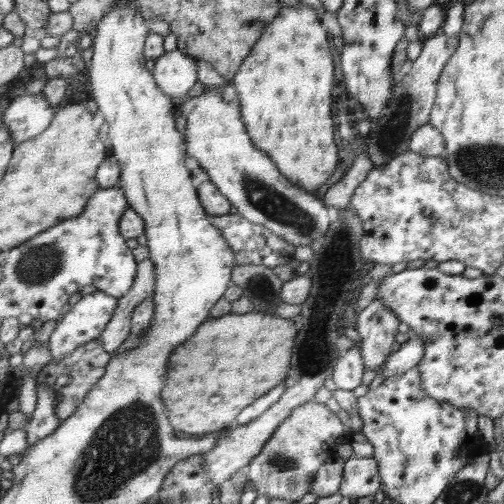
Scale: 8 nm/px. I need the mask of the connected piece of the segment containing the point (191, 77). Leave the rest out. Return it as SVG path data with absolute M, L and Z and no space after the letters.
M179 49L162 56L153 72L160 88L177 99L186 97L199 80L198 61Z

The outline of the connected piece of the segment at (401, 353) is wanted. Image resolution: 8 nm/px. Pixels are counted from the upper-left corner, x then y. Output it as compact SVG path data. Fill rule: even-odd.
M412 335L396 352L390 354L382 372L384 378L390 378L414 368L421 361L424 351L424 341L419 336Z

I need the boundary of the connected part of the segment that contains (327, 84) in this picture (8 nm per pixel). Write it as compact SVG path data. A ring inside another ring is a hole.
M306 3L285 6L263 30L251 55L236 71L236 96L256 147L272 156L279 171L300 190L313 193L338 164L332 122L334 60L316 11Z

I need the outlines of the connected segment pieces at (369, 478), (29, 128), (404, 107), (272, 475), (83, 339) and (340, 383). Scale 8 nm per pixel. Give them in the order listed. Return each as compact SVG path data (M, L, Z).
M352 455L345 460L339 493L351 503L380 490L378 464L374 458L356 458Z
M26 93L16 98L4 115L5 124L11 128L16 144L22 144L46 132L64 104L54 107L42 93Z
M440 31L424 38L421 54L414 60L410 72L398 79L387 107L381 112L380 118L372 121L365 149L368 151L373 168L386 164L391 158L408 151L411 136L423 124L429 122L440 75L448 59L455 55L456 48L459 47L458 35L448 37L446 33Z
M315 399L310 400L296 408L291 416L280 424L259 457L251 460L251 464L247 466L248 478L254 484L258 495L298 503L304 494L310 492L316 472L326 462L332 461L336 448L344 442L344 426L337 414L330 412L324 404L316 402Z
M103 290L88 294L63 316L62 321L56 327L51 338L51 349L54 353L54 361L60 362L70 356L80 345L84 346L93 340L100 339L106 327L112 322L115 312L118 310L120 299L110 296Z
M355 346L339 356L332 373L332 380L336 384L336 389L352 391L362 385L362 375L365 371L362 350Z

